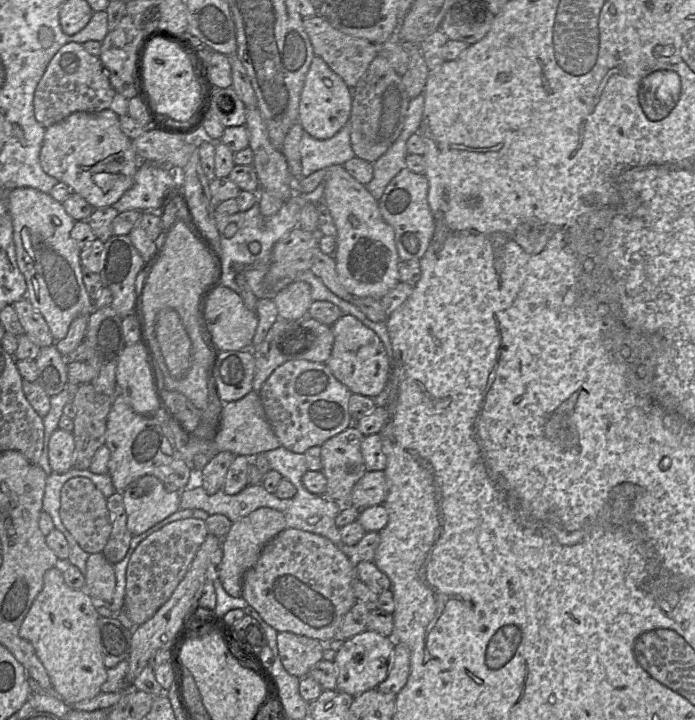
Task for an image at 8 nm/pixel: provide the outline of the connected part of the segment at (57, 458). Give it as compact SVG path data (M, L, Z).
M56 428L48 444L49 464L53 472L65 473L73 468L75 442L72 432Z

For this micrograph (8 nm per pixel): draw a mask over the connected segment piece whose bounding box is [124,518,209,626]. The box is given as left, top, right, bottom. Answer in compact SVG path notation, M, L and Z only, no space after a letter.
M197 518L181 519L150 534L135 548L126 569L124 597L124 611L135 626L152 618L171 597L208 534L205 521Z

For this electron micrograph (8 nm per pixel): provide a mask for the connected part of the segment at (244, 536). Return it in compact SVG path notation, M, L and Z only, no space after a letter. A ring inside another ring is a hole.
M261 507L237 520L228 534L221 540L222 561L219 580L226 592L234 597L242 597L244 575L257 562L264 546L287 528L282 512L273 508Z

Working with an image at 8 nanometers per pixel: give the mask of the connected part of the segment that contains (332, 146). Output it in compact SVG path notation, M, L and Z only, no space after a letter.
M350 119L336 135L325 140L316 139L302 130L300 142L302 176L309 176L317 170L333 165L343 165L354 158L350 132Z

